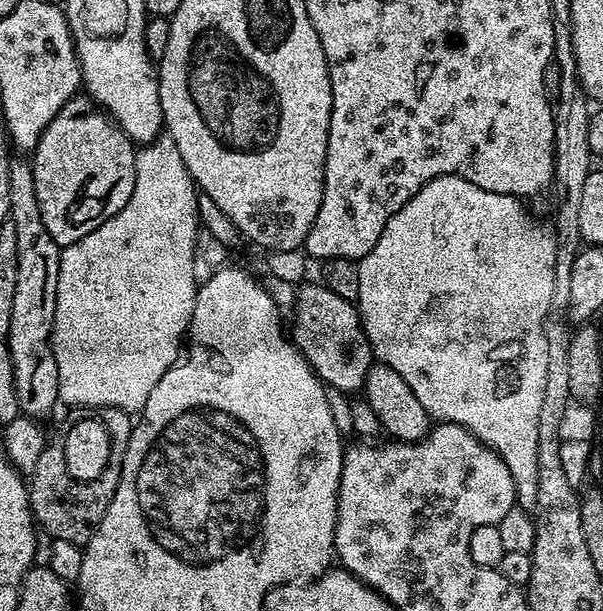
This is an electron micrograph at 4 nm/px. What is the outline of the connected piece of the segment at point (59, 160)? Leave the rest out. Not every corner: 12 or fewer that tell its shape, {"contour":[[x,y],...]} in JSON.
{"contour":[[87,94],[30,162],[61,249],[130,201],[136,152]]}

